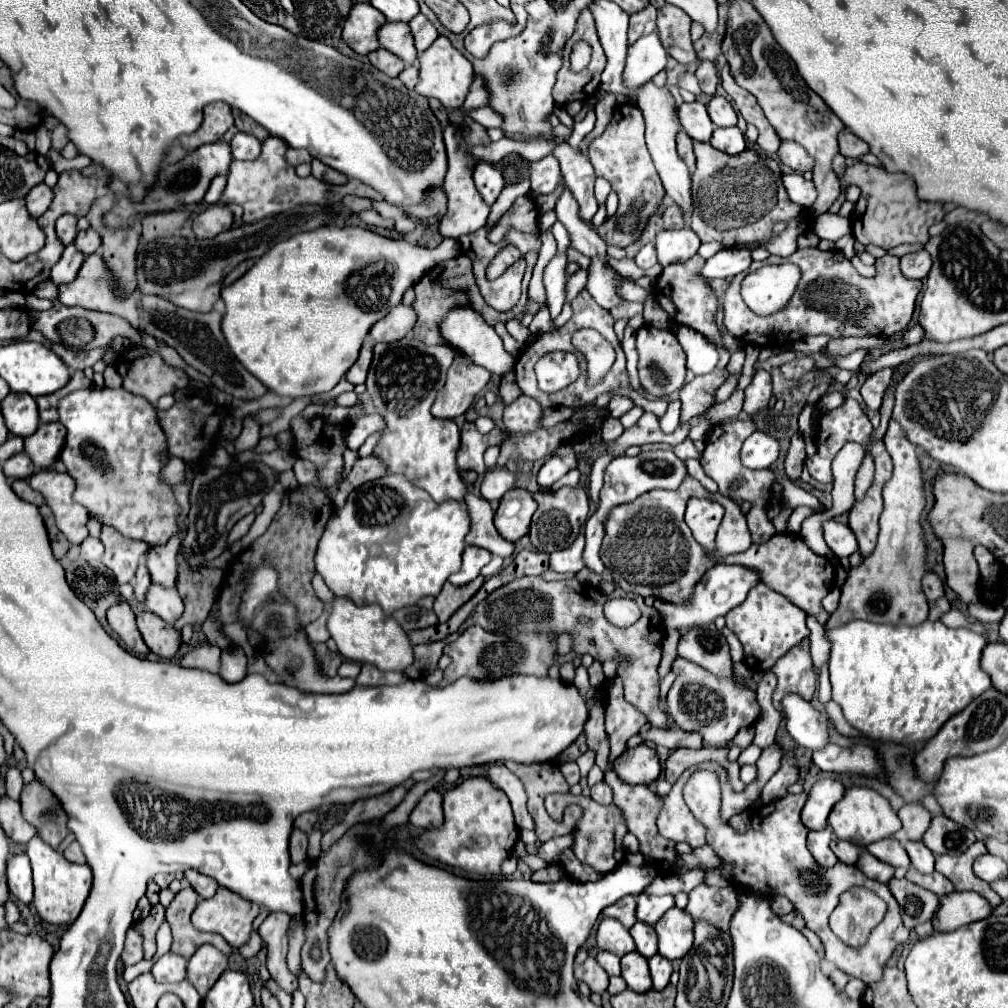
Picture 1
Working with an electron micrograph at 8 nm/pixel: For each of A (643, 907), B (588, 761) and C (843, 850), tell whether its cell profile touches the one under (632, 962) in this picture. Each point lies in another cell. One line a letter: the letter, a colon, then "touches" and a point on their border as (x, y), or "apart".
A: apart
B: apart
C: apart

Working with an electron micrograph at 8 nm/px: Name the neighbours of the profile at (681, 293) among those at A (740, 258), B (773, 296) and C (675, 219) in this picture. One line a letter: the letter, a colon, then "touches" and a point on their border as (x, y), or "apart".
A: touches (702, 276)
B: apart
C: apart

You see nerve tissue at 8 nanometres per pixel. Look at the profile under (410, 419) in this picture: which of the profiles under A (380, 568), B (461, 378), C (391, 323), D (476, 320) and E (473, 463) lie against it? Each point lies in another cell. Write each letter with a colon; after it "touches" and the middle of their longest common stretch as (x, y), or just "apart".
A: touches (423, 489)
B: touches (440, 390)
C: touches (392, 341)
D: touches (452, 346)
E: touches (457, 451)

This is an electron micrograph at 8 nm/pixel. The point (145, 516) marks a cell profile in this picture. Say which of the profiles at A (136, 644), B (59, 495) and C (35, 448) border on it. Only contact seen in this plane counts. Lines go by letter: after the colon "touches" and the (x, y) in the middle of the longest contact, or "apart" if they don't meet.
A: apart
B: touches (74, 496)
C: touches (65, 437)

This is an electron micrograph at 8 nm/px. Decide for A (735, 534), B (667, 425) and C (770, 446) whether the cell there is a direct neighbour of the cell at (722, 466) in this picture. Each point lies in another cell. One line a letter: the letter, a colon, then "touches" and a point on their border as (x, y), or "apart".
A: touches (748, 529)
B: apart
C: touches (740, 460)

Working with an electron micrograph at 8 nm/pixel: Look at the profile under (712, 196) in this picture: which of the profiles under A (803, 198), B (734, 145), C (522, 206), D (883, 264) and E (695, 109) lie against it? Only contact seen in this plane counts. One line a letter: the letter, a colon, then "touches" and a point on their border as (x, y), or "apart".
A: touches (789, 197)
B: touches (724, 152)
C: apart
D: touches (784, 257)
E: touches (701, 141)

